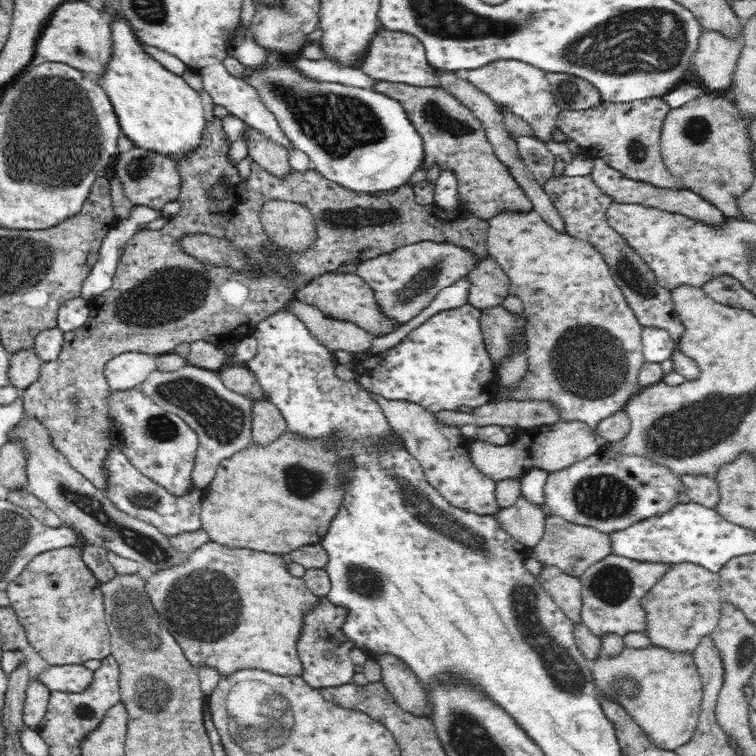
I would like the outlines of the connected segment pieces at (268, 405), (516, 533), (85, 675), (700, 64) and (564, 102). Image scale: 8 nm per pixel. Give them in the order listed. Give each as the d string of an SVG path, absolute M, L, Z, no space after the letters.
M268 400L252 404L252 442L267 445L286 433L284 415Z
M519 498L510 508L499 509L495 519L516 542L531 548L541 541L546 517L539 506L526 498Z
M78 664L45 665L33 668L33 677L44 683L50 692L84 692L94 678L94 671Z
M704 29L691 60L701 86L710 93L730 91L742 47L742 38L732 40L721 32Z
M547 72L554 102L561 110L582 110L602 101L600 91L586 79L568 73Z

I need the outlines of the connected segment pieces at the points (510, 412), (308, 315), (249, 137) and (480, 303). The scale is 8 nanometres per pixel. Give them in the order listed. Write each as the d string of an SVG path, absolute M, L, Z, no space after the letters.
M492 400L481 407L473 407L470 413L462 411L440 411L435 413L435 418L447 426L462 428L466 424L474 426L510 426L510 428L536 428L542 424L554 424L559 422L559 412L557 408L545 400Z
M295 298L287 306L296 315L297 320L304 323L310 334L319 342L323 342L323 346L331 354L335 355L338 350L364 352L370 348L375 337L353 322L330 318L324 315L320 308Z
M246 124L242 136L248 141L248 155L264 170L276 178L284 178L292 172L288 161L288 149L270 140L256 128Z
M492 256L480 261L466 277L471 282L467 304L480 311L501 306L509 296L510 279Z

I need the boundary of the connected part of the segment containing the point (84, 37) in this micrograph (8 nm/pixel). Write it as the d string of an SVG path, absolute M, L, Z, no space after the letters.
M68 1L59 4L49 19L37 38L32 65L64 63L97 79L111 59L111 29L106 16L84 2Z

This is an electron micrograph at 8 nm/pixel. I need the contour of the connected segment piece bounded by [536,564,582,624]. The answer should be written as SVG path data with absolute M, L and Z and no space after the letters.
M542 565L542 570L536 576L543 591L556 603L556 606L574 623L581 622L580 609L582 606L582 583L579 577L564 574L560 569L552 565Z

